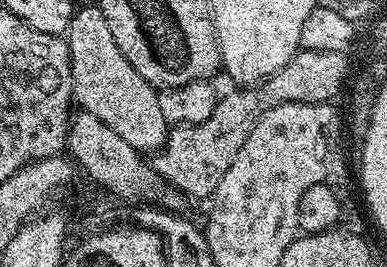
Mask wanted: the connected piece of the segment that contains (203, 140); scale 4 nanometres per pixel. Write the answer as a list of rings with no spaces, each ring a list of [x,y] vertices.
[[[299,49],[280,72],[276,72],[265,82],[253,88],[234,88],[231,94],[223,93],[219,97],[216,108],[208,120],[191,126],[175,126],[167,133],[166,142],[161,150],[153,155],[152,165],[162,181],[181,190],[183,195],[205,199],[213,195],[216,184],[224,180],[224,172],[232,168],[232,160],[236,160],[236,152],[244,140],[248,140],[248,132],[272,108],[285,102],[303,102],[304,104],[333,103],[334,97],[347,85],[346,54],[336,52],[312,52]]]

